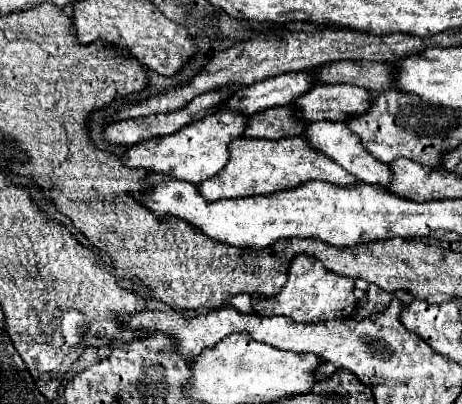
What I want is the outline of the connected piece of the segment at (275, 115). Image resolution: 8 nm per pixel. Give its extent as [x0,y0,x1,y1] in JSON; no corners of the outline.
[243,105,303,139]

